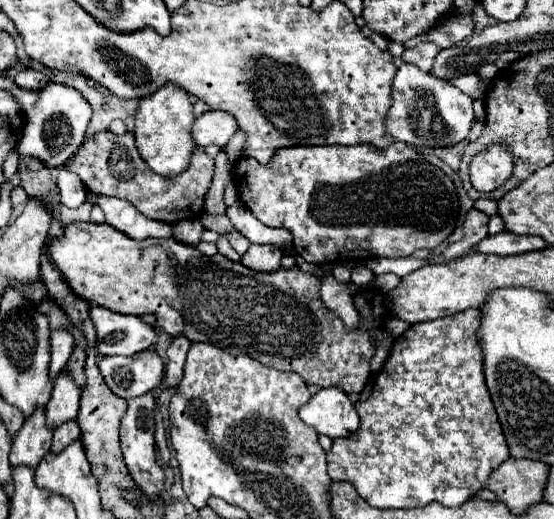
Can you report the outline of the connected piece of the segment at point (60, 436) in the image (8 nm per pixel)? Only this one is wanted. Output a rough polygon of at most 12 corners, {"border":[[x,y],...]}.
{"border":[[66,422],[52,438],[52,454],[80,438],[76,422]]}

